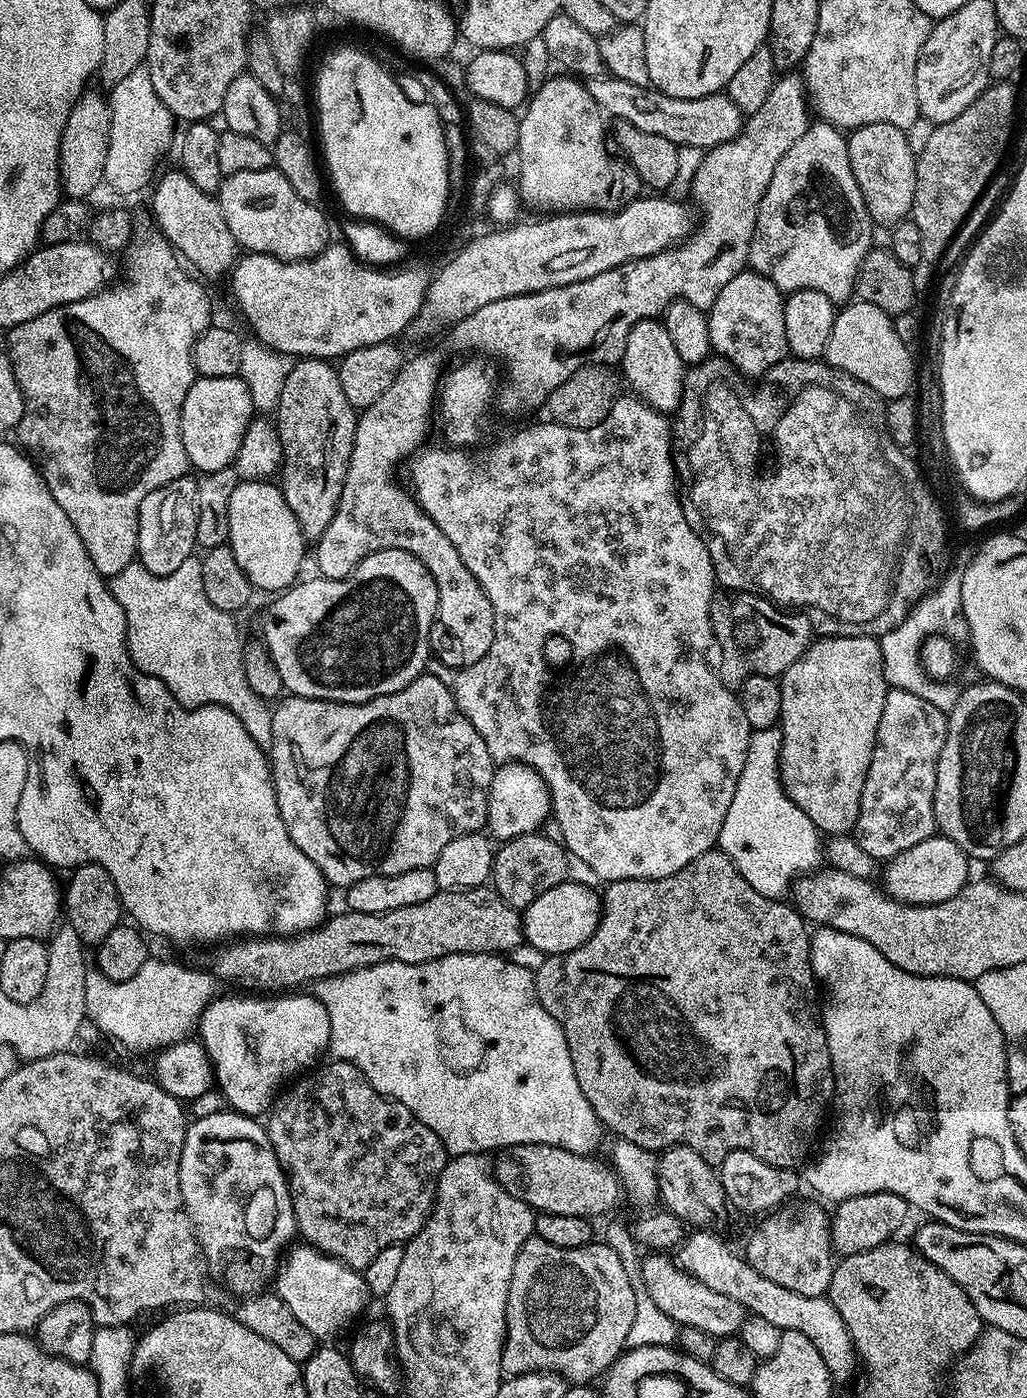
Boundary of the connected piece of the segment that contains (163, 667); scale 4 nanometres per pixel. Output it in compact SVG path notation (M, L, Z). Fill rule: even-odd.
M199 559L182 562L182 566L178 566L178 570L169 576L150 574L150 570L134 562L117 576L111 577L110 587L112 599L119 606L128 627L128 655L137 668L142 669L145 676L153 676L165 684L183 708L201 708L207 704L228 708L244 723L250 738L254 738L260 748L271 749L274 738L273 705L250 690L244 673L242 643L236 633L237 617L233 613L218 610L218 606L206 598L206 590L202 590L202 566Z

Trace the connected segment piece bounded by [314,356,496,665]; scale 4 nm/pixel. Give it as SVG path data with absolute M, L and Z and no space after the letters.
M416 356L405 359L404 365L398 370L394 382L386 389L386 394L378 398L370 407L363 409L359 413L356 421L356 433L352 443L352 453L350 462L346 470L346 478L342 486L342 494L336 503L336 513L326 526L326 530L320 535L320 539L315 541L316 548L316 568L321 577L326 580L344 580L356 567L370 554L378 550L393 548L394 550L406 550L414 554L430 570L430 574L436 583L438 590L438 620L448 631L448 636L460 647L461 665L473 664L490 650L494 642L496 627L494 626L494 610L490 606L490 598L482 590L482 586L466 570L466 562L458 555L458 550L454 550L454 545L438 526L434 526L434 518L422 510L422 506L416 501L415 495L403 483L396 484L396 463L407 461L425 443L428 431L434 428L434 405L438 400L438 385L442 380L442 368L436 365L436 360L432 356Z

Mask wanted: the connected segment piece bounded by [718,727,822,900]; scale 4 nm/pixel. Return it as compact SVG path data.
M779 727L755 730L750 738L750 746L746 750L746 766L742 766L742 774L738 774L738 790L734 790L734 802L730 802L730 810L726 810L726 822L722 822L722 830L718 841L719 851L725 852L734 862L734 866L758 890L758 894L769 896L772 900L787 897L790 885L801 874L812 874L822 864L822 834L794 806L794 802L780 785L780 751L782 750L783 733Z

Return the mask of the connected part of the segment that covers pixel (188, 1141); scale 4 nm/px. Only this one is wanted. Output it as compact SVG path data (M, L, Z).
M231 1110L192 1120L180 1155L180 1189L188 1221L196 1231L209 1273L225 1289L228 1287L241 1297L263 1293L264 1283L275 1277L282 1253L293 1243L292 1236L297 1235L288 1182L270 1146L265 1125L259 1119Z

